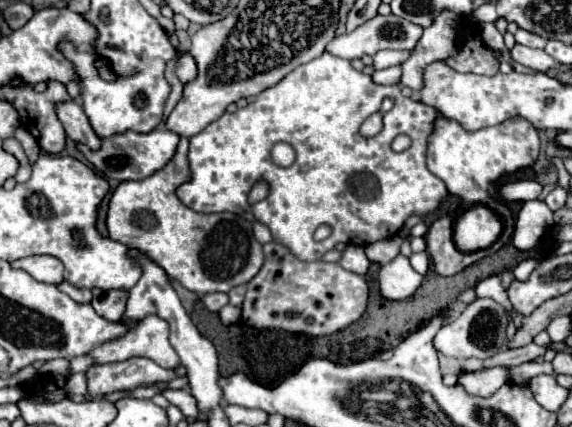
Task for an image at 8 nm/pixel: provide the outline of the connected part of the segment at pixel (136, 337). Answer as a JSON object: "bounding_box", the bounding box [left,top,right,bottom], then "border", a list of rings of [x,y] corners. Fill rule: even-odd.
{"bounding_box":[70,321,180,373],"border":[[[140,321],[134,331],[126,331],[122,337],[106,341],[98,347],[90,349],[88,353],[74,357],[70,361],[70,369],[72,369],[72,373],[80,373],[80,371],[86,371],[86,369],[90,369],[94,365],[100,365],[100,363],[104,365],[104,363],[124,361],[124,359],[130,359],[130,357],[148,357],[164,369],[176,369],[176,367],[180,367],[180,357],[174,351],[174,347],[170,345],[168,335],[170,335],[170,325],[166,321]]]}

